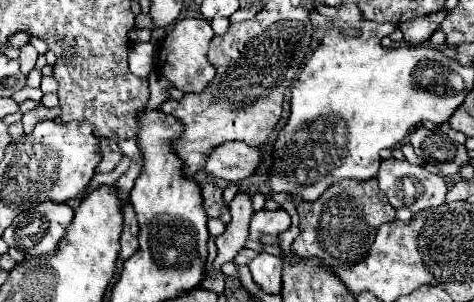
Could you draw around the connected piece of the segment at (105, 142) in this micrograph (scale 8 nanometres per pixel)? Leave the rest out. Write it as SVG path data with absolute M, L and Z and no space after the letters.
M101 137L99 139L99 149L101 149L101 163L97 165L97 173L105 173L105 171L113 171L117 167L117 163L121 161L123 153L121 149L117 147L115 139L107 139L107 137Z

